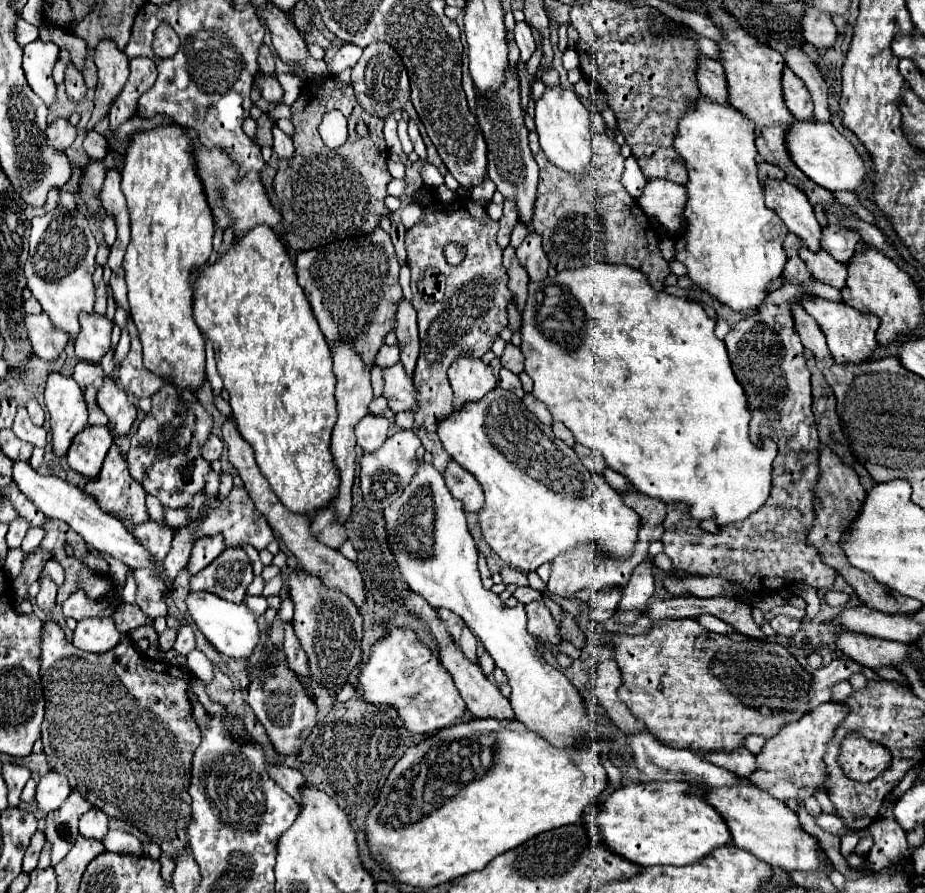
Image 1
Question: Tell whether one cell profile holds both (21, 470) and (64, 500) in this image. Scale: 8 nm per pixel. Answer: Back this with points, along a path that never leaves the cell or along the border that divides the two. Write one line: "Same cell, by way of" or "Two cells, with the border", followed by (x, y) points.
Same cell, by way of (64, 498)

